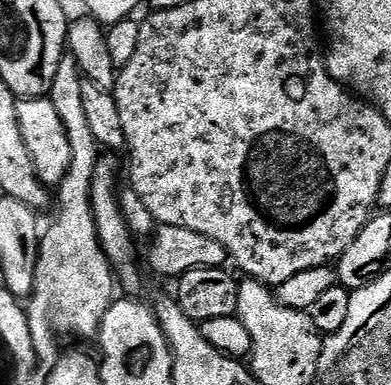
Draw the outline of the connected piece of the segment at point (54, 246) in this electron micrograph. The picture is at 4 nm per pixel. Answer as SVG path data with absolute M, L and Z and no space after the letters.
M72 54L59 60L55 80L51 80L48 98L67 128L67 141L71 144L71 164L67 176L55 190L57 215L49 227L44 227L37 257L35 288L27 302L31 332L35 336L49 334L53 329L70 330L81 338L89 338L101 329L101 321L115 300L115 275L107 256L97 239L95 216L91 208L91 180L93 179L99 147L91 132L83 109L81 69Z

